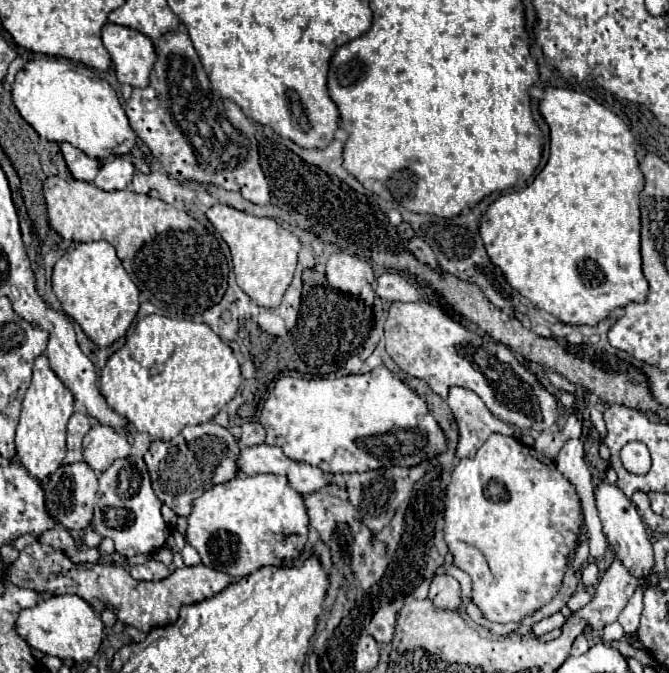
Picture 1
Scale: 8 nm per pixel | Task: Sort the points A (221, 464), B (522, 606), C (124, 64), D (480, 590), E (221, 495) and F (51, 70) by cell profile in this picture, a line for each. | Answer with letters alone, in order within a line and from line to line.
A
B D
C
E
F

